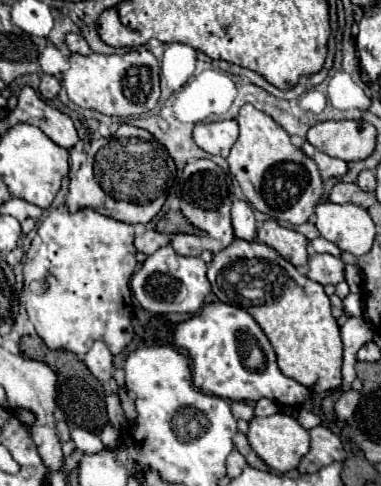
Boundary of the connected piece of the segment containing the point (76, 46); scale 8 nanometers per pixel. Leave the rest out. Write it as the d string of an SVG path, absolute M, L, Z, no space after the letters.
M68 34L66 36L66 44L70 48L70 52L78 52L78 54L90 54L90 48L86 44L86 40L80 34Z

